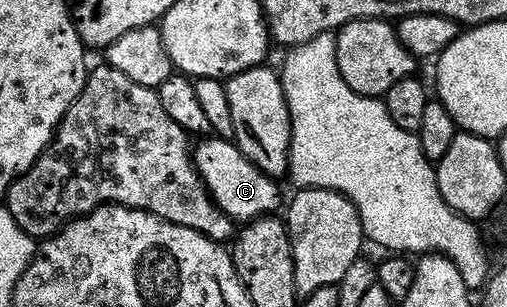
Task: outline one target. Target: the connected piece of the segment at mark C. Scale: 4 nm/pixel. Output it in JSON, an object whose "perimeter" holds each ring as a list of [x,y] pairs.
{"perimeter":[[[205,137],[201,143],[192,148],[193,164],[197,166],[199,177],[204,181],[209,194],[213,196],[215,205],[223,209],[230,219],[244,225],[250,219],[260,219],[263,215],[272,215],[282,206],[281,191],[277,188],[278,180],[274,176],[263,173],[237,148],[237,144],[216,137]]]}

